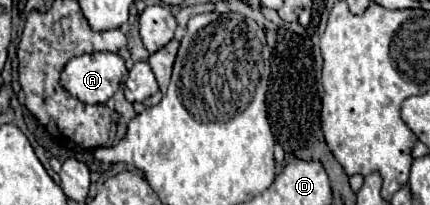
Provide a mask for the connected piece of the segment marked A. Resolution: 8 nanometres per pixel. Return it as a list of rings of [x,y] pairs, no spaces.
[[[93,52],[73,58],[61,72],[61,84],[85,104],[103,104],[119,88],[125,60],[115,52]]]

